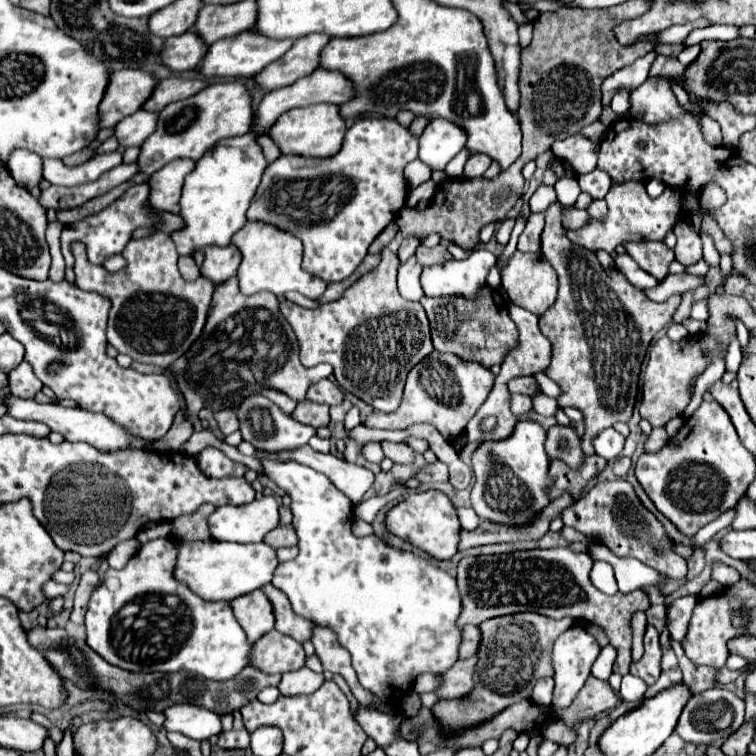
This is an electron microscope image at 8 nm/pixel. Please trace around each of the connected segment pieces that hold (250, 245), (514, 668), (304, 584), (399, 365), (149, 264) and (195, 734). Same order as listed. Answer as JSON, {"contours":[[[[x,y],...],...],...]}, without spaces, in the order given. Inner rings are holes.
{"contours":[[[[248,221],[238,233],[234,233],[232,243],[242,253],[242,263],[238,267],[240,291],[244,295],[254,295],[260,291],[270,291],[274,295],[284,295],[288,291],[298,291],[310,299],[322,297],[326,283],[302,271],[302,243],[286,231],[280,231],[268,223]]],[[[528,611],[506,617],[492,617],[480,623],[478,629],[482,639],[476,663],[476,685],[472,687],[472,693],[468,693],[468,697],[458,697],[458,699],[440,699],[432,707],[432,713],[438,717],[438,721],[444,727],[462,729],[476,725],[496,715],[504,707],[530,697],[534,683],[540,677],[552,675],[552,665],[550,665],[552,645],[558,639],[558,635],[572,625],[574,619],[570,617],[550,619]]],[[[258,457],[258,459],[260,459],[260,463],[262,463],[264,475],[266,475],[268,479],[272,479],[272,481],[274,481],[286,495],[290,495],[290,499],[292,499],[292,513],[294,513],[292,525],[294,525],[294,529],[296,529],[296,533],[298,533],[300,555],[298,555],[296,559],[292,559],[292,561],[286,561],[286,563],[280,562],[278,567],[276,567],[274,577],[272,577],[272,583],[288,595],[288,599],[290,599],[290,603],[292,603],[292,609],[294,609],[298,615],[302,615],[302,617],[306,617],[306,619],[310,619],[310,621],[316,621],[318,625],[328,625],[328,627],[332,627],[332,629],[338,633],[340,645],[346,647],[346,649],[350,651],[350,655],[352,655],[352,667],[356,669],[360,683],[362,683],[366,689],[374,691],[374,693],[380,697],[380,701],[384,701],[384,703],[394,705],[396,701],[400,701],[402,695],[412,689],[414,677],[416,677],[418,673],[424,673],[424,671],[428,671],[428,673],[444,673],[446,669],[450,669],[450,667],[456,663],[458,645],[460,645],[460,639],[462,639],[462,637],[460,637],[460,627],[456,625],[456,619],[458,619],[458,613],[460,613],[460,607],[462,607],[462,605],[460,605],[458,587],[456,587],[456,579],[450,577],[446,571],[442,571],[442,569],[438,569],[438,567],[426,563],[424,559],[420,559],[420,557],[416,557],[416,555],[412,555],[412,553],[406,553],[406,551],[388,547],[386,543],[382,543],[382,541],[380,541],[378,537],[374,537],[374,535],[362,537],[362,539],[354,537],[352,531],[350,531],[350,525],[352,525],[352,519],[350,519],[350,517],[352,517],[352,501],[348,501],[348,497],[344,497],[344,493],[340,493],[340,489],[336,489],[336,487],[332,485],[332,481],[330,481],[328,477],[324,477],[322,473],[316,473],[314,469],[310,469],[310,467],[306,467],[306,465],[300,465],[300,463],[296,463],[296,461],[272,461],[270,457]]],[[[384,249],[380,265],[362,275],[338,301],[320,305],[318,309],[306,309],[292,301],[280,305],[282,315],[288,319],[300,341],[302,363],[330,363],[334,367],[336,383],[346,393],[358,395],[384,413],[400,407],[406,375],[434,349],[426,311],[420,303],[400,297],[396,289],[396,269],[398,257]]],[[[158,231],[144,239],[132,239],[122,251],[126,267],[116,273],[108,273],[104,267],[88,263],[87,256],[77,246],[84,244],[77,242],[72,245],[76,285],[82,291],[94,291],[110,299],[112,307],[108,315],[106,339],[118,353],[130,355],[140,363],[166,367],[186,353],[188,347],[200,337],[214,285],[204,277],[182,283],[176,267],[178,255],[172,239],[166,233]],[[134,299],[140,303],[140,313],[134,313]]],[[[170,705],[164,709],[166,731],[178,731],[196,741],[204,741],[220,733],[220,717],[198,705]]]]}

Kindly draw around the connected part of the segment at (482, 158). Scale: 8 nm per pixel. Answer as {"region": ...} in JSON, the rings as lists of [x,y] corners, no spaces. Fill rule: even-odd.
{"region":[[[474,153],[474,155],[470,155],[470,159],[466,161],[466,167],[464,167],[464,177],[482,177],[484,175],[484,171],[488,169],[488,165],[490,165],[490,157],[488,155],[484,155],[484,153]]]}

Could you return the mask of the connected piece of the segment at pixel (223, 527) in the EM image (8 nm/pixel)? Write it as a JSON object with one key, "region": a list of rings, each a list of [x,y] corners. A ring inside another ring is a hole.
{"region":[[[274,497],[254,499],[240,507],[218,507],[208,517],[208,527],[214,539],[234,543],[260,543],[264,535],[278,525],[278,505]]]}

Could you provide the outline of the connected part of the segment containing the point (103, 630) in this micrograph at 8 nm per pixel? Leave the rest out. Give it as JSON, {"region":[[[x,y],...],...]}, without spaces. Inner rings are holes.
{"region":[[[172,537],[154,539],[144,543],[136,553],[136,557],[132,557],[124,569],[120,571],[108,569],[104,573],[104,579],[100,587],[94,589],[86,611],[88,645],[110,665],[134,673],[190,671],[190,673],[200,673],[212,681],[232,679],[248,665],[248,651],[252,645],[246,641],[246,635],[226,601],[218,603],[202,601],[188,587],[184,587],[174,579],[172,569],[176,563],[176,553],[178,553],[176,541]]]}

